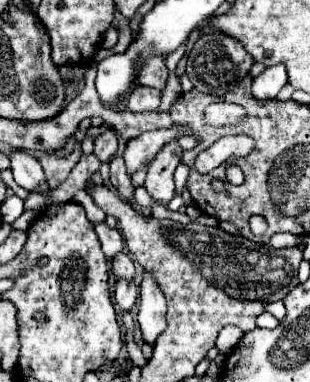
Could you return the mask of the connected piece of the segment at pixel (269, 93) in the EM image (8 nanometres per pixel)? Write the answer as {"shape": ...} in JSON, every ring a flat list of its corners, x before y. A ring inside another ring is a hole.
{"shape":[[271,66,265,68,255,80,253,80,253,98,257,100,273,100,277,98,279,90,287,84,287,70,283,66]]}

